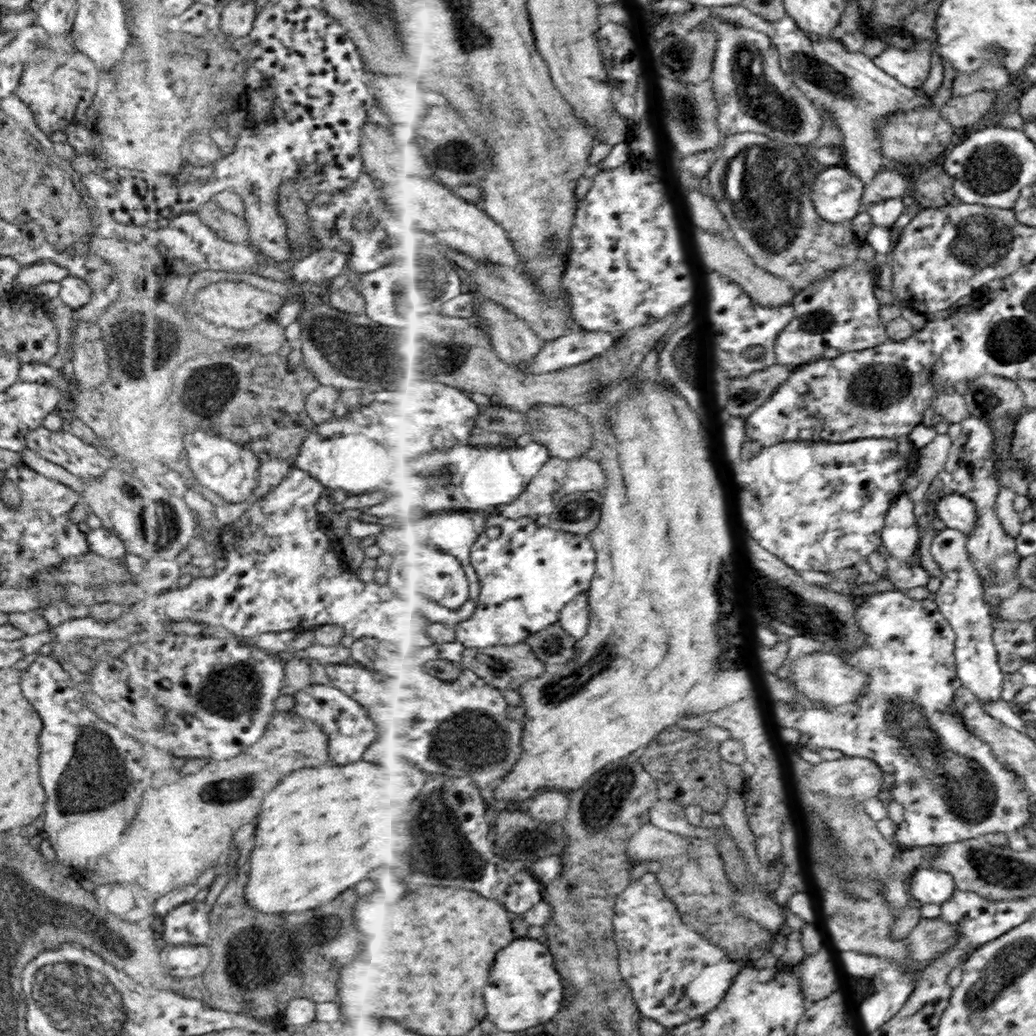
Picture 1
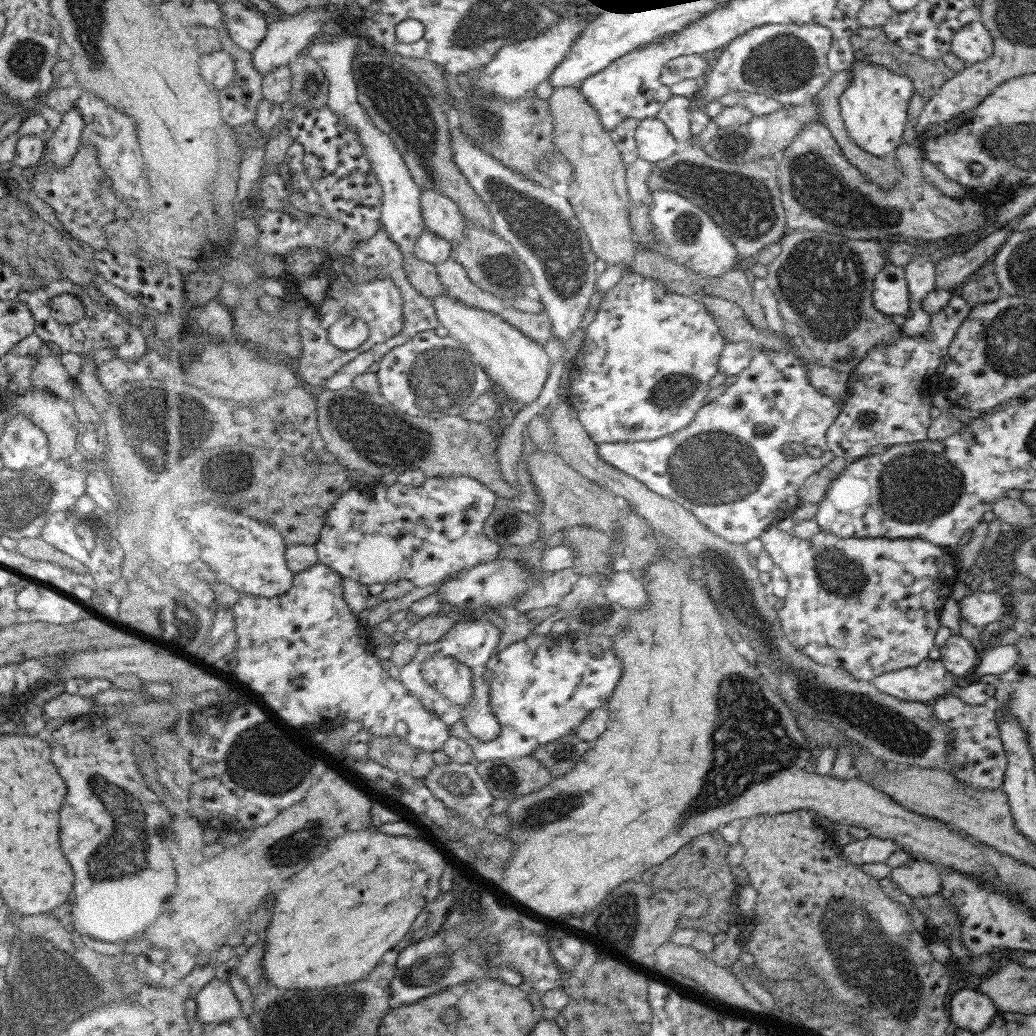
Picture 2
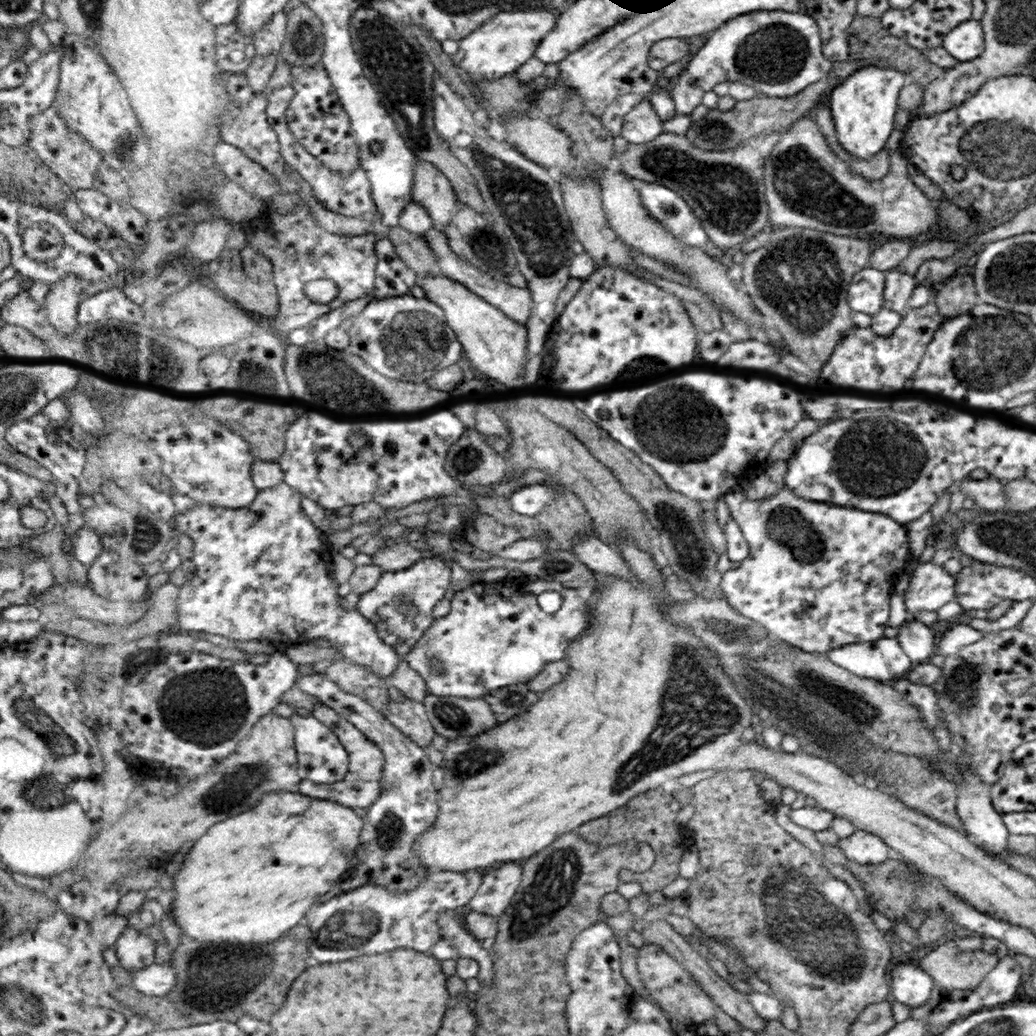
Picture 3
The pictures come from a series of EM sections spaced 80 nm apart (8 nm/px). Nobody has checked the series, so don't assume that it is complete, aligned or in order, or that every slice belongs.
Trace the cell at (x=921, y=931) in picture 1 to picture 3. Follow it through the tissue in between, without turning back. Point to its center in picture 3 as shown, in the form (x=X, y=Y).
(x=876, y=1019)

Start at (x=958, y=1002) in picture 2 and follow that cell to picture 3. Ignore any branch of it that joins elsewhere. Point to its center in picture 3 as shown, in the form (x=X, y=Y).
(x=911, y=985)

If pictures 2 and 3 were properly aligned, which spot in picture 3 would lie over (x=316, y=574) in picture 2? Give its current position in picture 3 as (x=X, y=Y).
(x=278, y=494)

